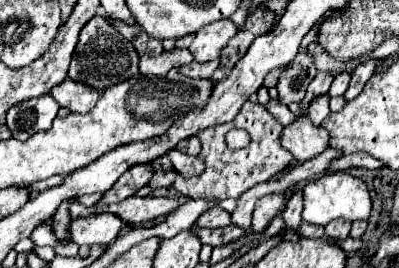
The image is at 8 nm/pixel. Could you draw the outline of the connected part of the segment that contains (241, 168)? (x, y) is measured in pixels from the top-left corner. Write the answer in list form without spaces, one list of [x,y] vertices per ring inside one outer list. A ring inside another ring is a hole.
[[[246,102],[234,120],[230,120],[222,126],[202,130],[200,138],[202,138],[200,158],[206,162],[206,172],[196,178],[182,178],[178,174],[176,182],[174,182],[174,188],[192,200],[198,200],[198,198],[204,198],[204,200],[240,198],[252,186],[256,186],[260,182],[268,182],[278,172],[286,170],[294,160],[294,156],[280,146],[280,122],[264,106],[254,104],[254,102]],[[232,128],[248,130],[252,140],[246,148],[230,150],[226,146],[224,138],[226,138],[226,132]]]

